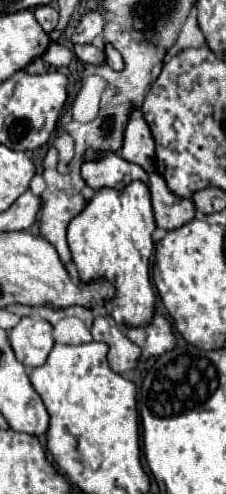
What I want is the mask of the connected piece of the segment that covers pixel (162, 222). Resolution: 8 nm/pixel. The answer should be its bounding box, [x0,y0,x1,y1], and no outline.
[150,174,196,230]

